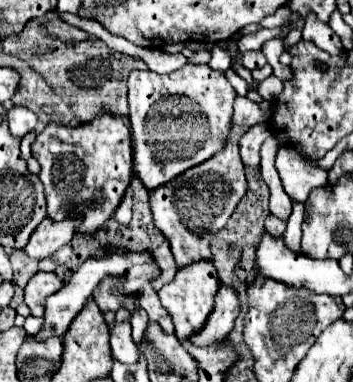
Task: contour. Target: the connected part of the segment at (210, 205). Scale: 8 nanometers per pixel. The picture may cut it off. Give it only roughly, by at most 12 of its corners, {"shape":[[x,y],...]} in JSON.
{"shape":[[236,96],[228,146],[150,192],[178,268],[208,242],[248,186],[238,140],[264,124]]}

